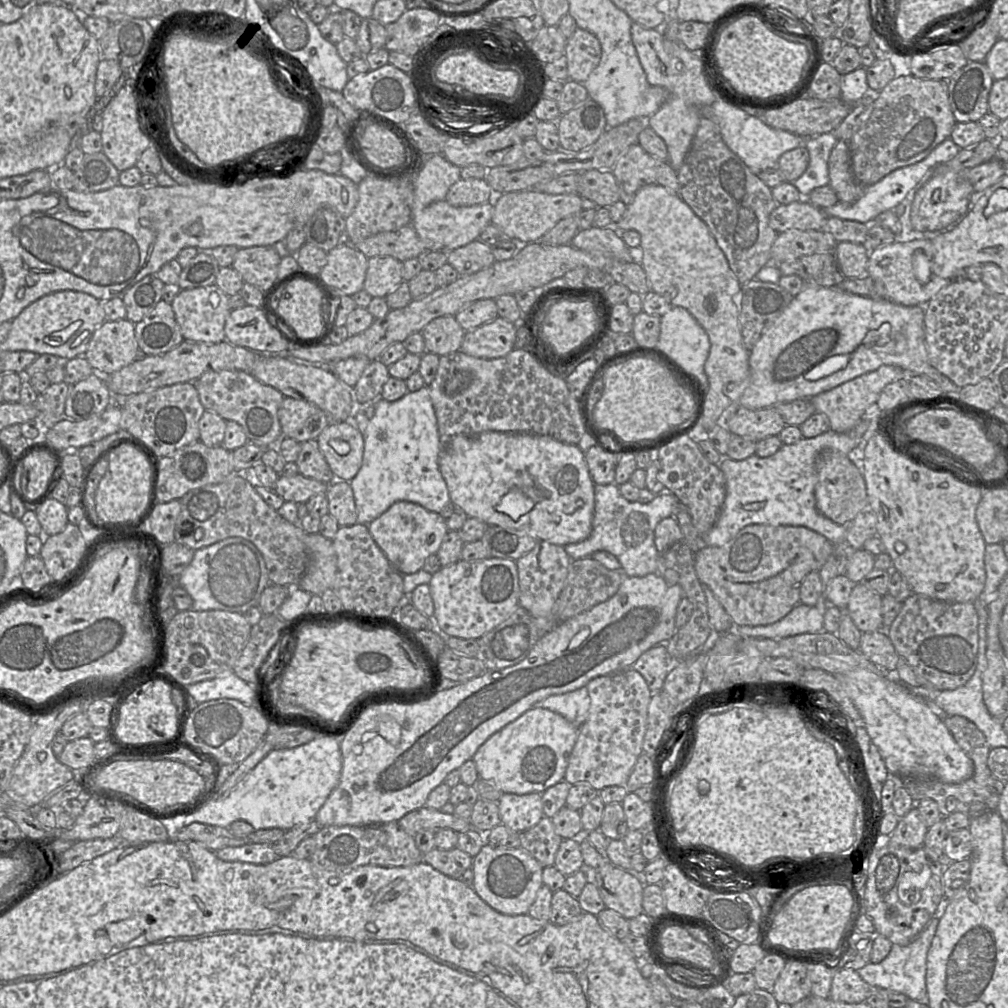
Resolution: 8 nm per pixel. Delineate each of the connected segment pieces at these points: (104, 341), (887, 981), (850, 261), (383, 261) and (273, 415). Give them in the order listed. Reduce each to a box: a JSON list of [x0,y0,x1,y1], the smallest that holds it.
[[84,319,139,376],[857,899,948,1002],[833,241,869,279],[363,256,403,298],[194,371,284,447]]

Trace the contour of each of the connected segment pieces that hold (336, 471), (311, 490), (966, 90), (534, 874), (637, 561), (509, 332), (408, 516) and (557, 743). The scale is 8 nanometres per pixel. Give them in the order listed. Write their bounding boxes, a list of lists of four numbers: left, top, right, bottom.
[[317,422,364,482],[274,473,328,503],[947,61,994,122],[472,843,543,915],[563,483,682,577],[460,317,517,359],[368,501,449,575],[472,707,579,793]]

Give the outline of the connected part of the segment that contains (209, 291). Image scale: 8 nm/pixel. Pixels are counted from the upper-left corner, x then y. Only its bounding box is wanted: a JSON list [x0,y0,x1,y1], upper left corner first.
[171,284,231,343]

